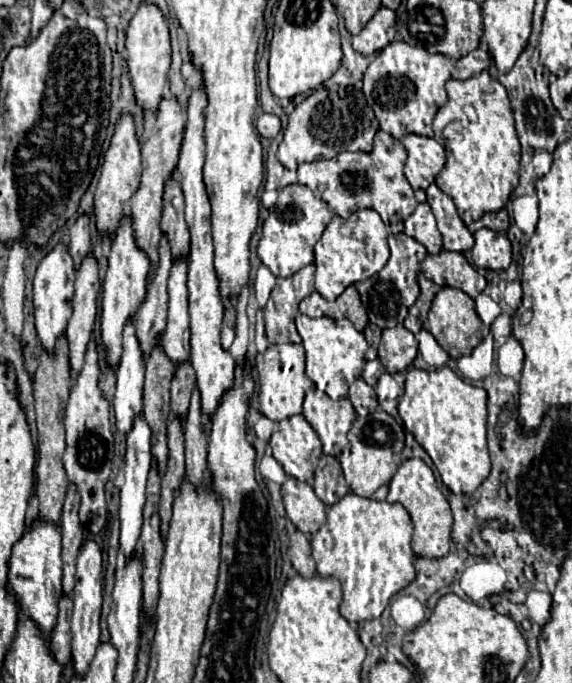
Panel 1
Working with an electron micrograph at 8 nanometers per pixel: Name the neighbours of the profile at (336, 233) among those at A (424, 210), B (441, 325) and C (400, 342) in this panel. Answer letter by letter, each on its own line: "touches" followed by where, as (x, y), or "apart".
A: apart
B: apart
C: apart

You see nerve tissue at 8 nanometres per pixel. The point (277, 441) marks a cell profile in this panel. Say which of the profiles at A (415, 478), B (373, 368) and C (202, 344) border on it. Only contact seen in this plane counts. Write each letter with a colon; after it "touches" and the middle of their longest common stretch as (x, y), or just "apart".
A: apart
B: apart
C: apart

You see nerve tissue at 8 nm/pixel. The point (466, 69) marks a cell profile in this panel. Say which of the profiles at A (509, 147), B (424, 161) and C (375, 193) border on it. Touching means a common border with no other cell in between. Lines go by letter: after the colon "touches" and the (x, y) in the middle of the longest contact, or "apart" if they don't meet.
A: touches (470, 76)
B: apart
C: apart

